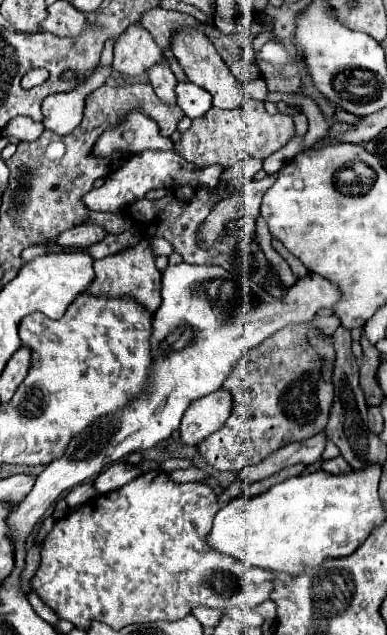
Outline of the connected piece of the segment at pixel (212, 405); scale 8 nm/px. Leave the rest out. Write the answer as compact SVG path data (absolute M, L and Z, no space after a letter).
M217 389L215 393L195 401L183 415L181 421L181 441L185 445L197 447L207 439L207 435L221 429L231 415L231 393Z

